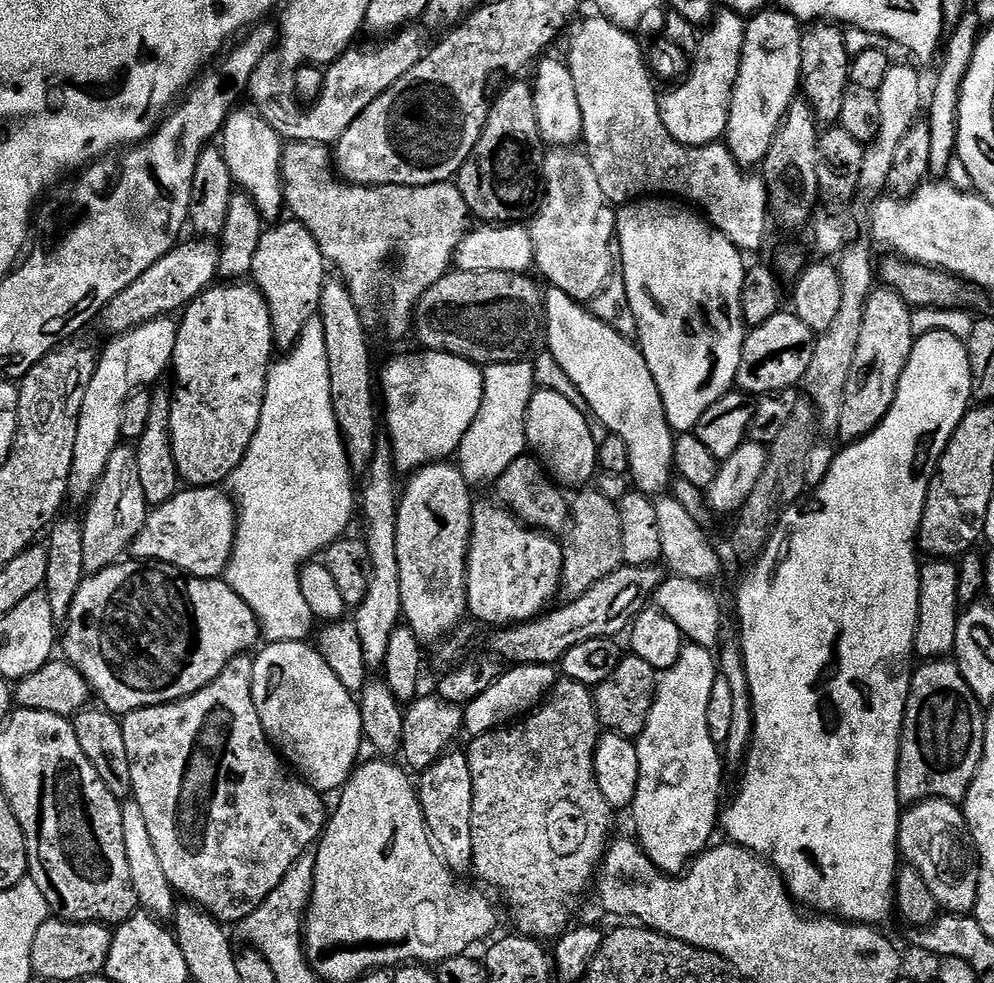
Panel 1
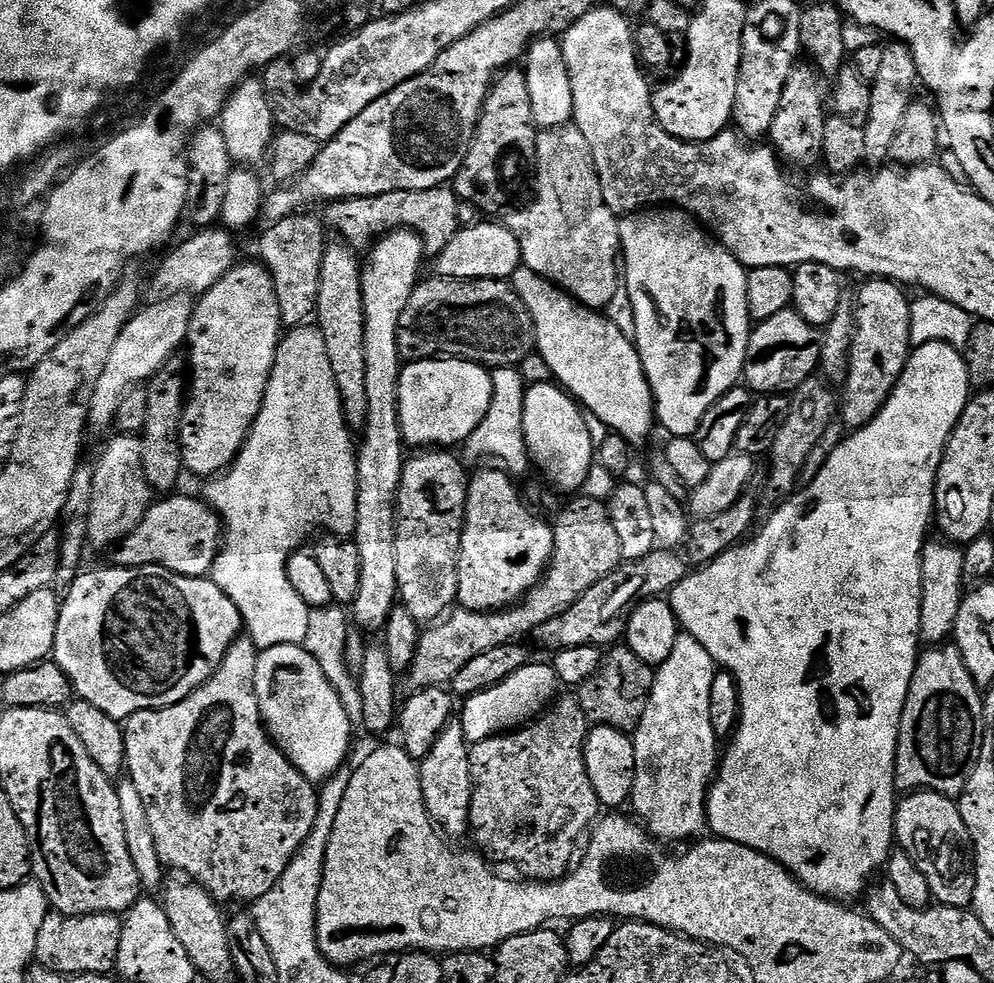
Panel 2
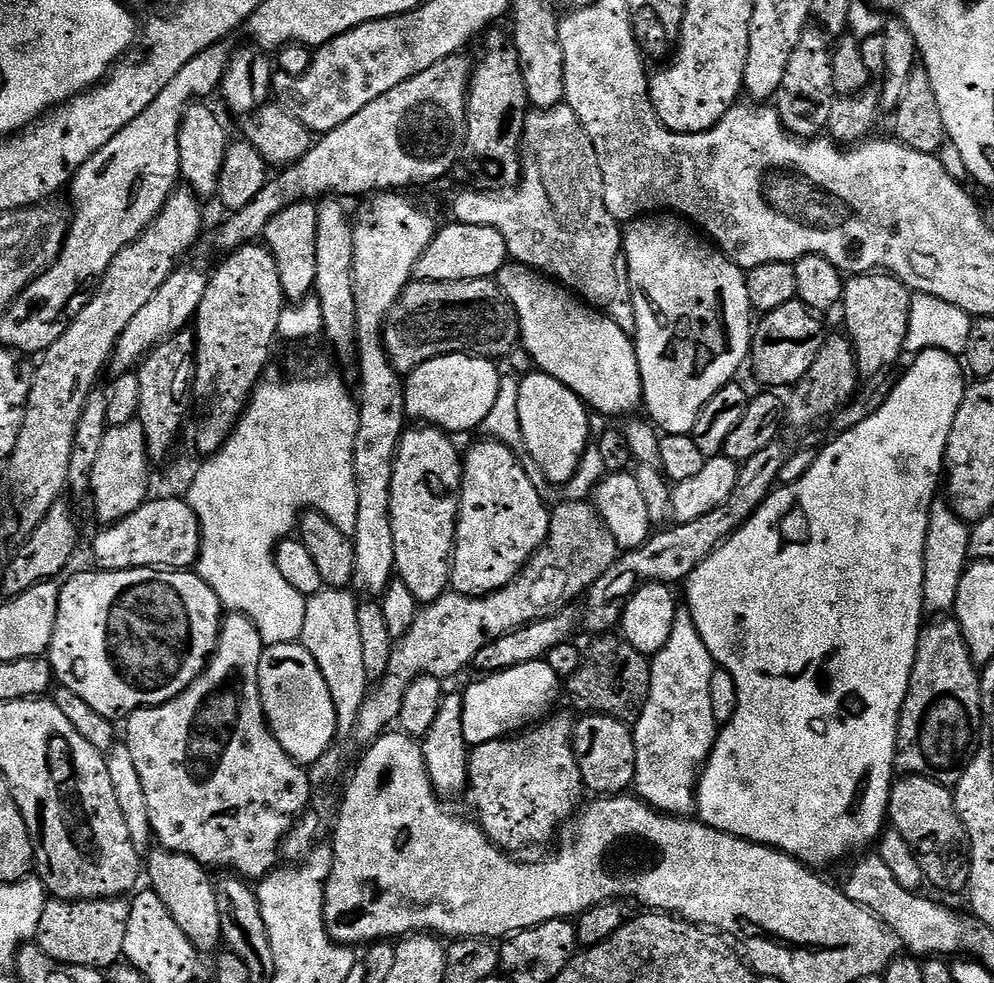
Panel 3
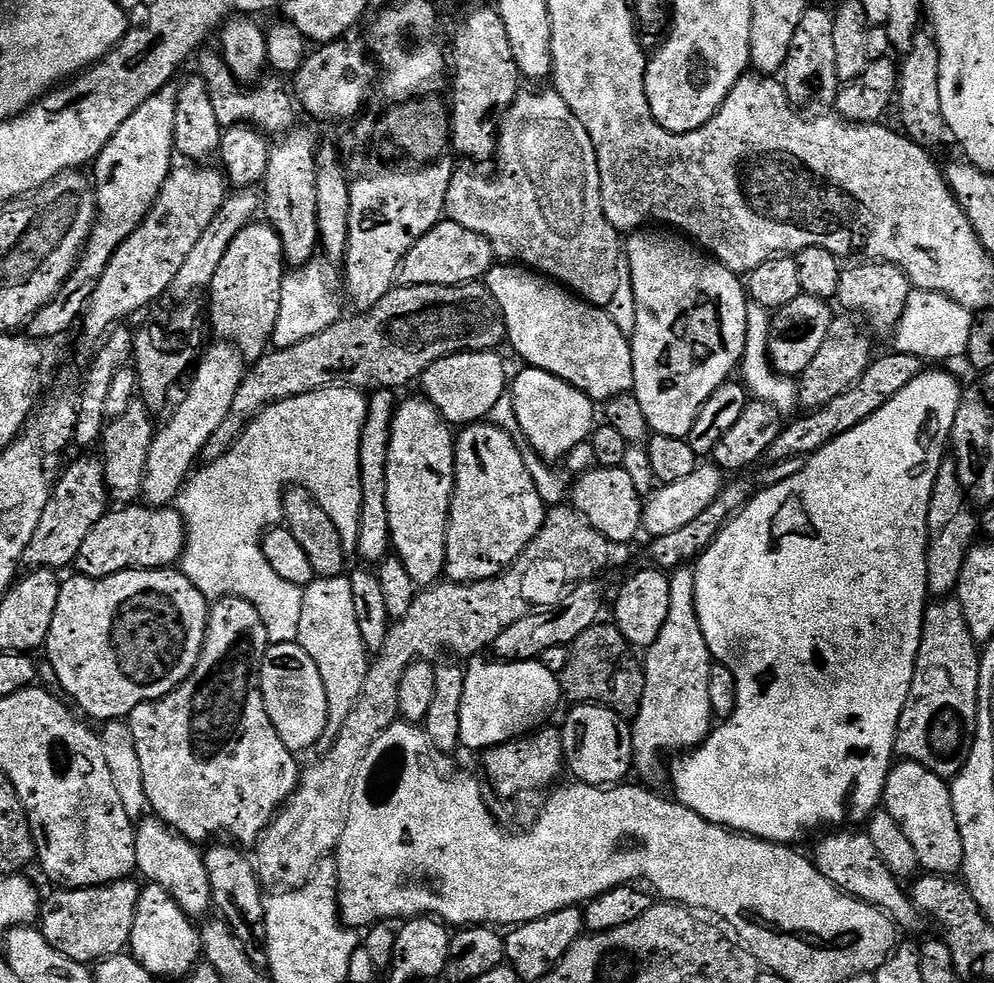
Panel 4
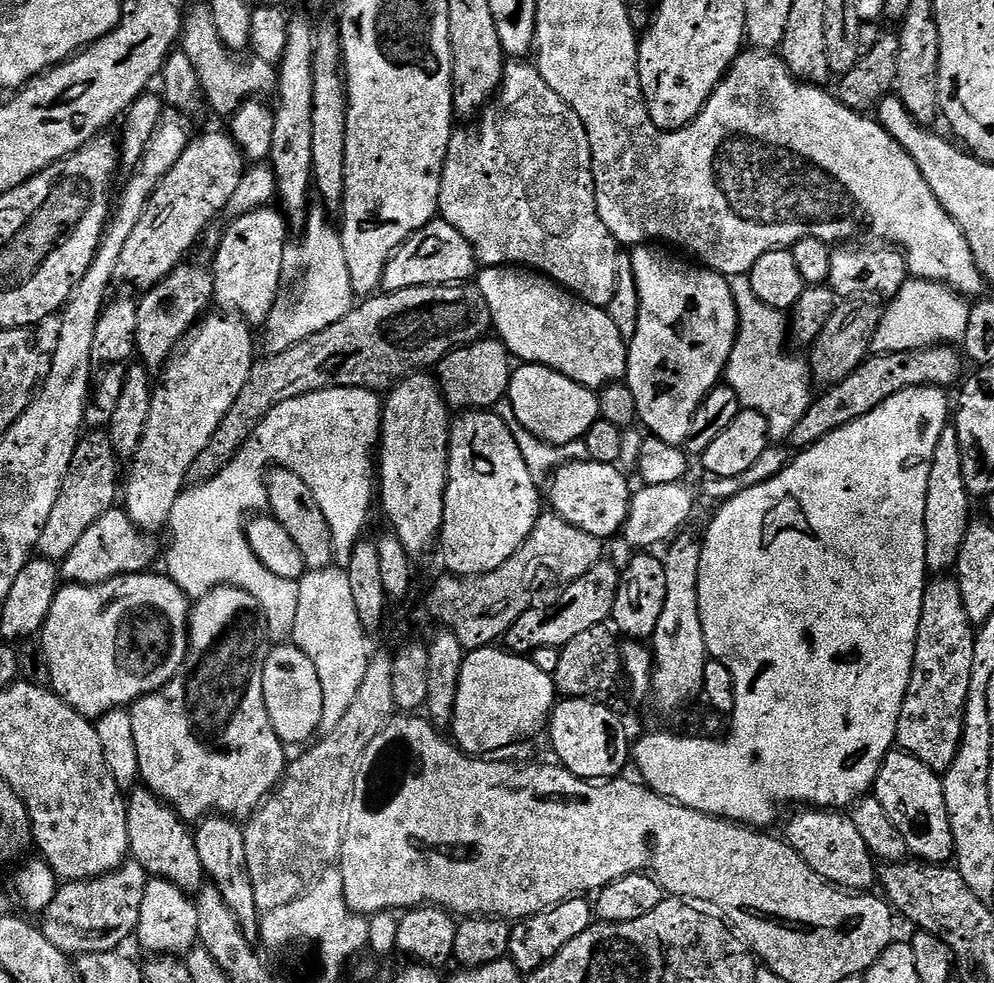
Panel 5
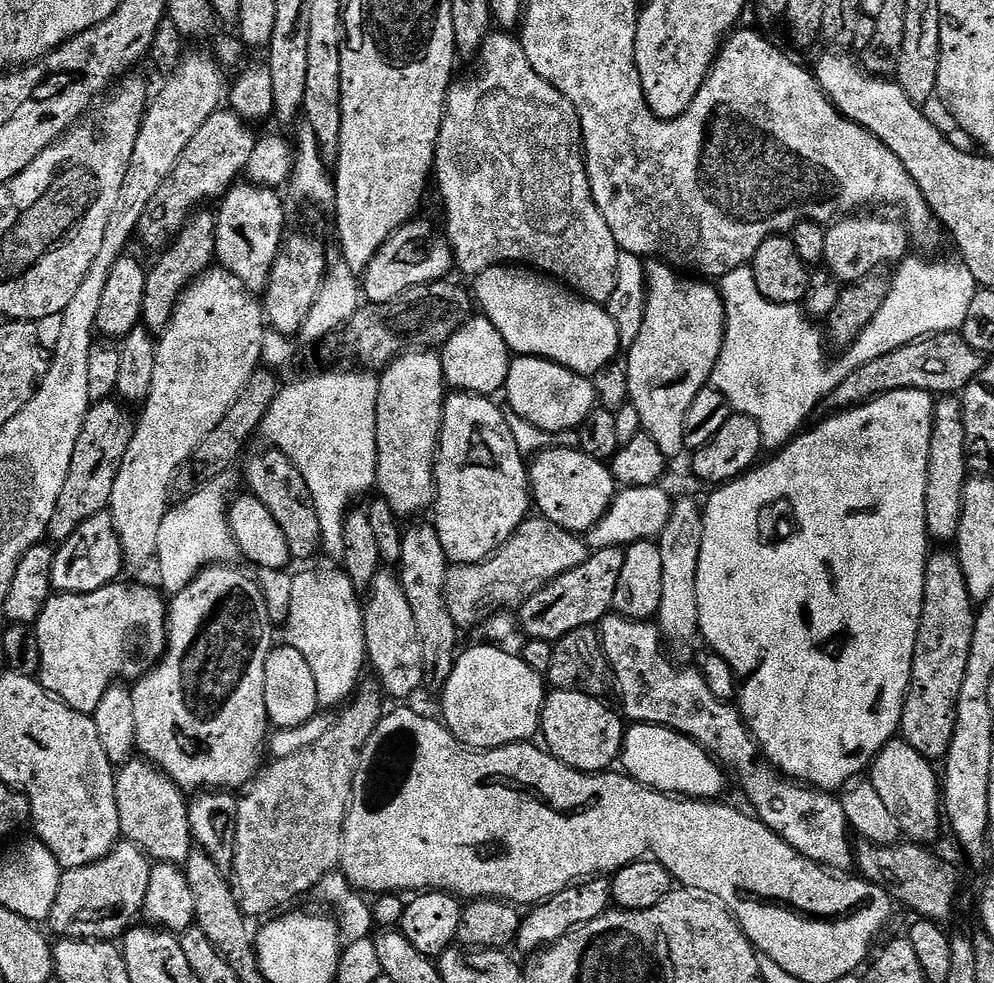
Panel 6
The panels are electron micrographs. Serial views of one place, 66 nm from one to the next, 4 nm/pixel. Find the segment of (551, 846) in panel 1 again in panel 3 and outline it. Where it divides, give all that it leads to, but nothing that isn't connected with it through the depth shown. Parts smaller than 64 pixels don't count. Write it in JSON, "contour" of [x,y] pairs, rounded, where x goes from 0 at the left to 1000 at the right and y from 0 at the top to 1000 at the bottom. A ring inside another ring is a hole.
{"contour":[[[562,724],[524,744],[518,751],[480,757],[474,762],[471,802],[479,817],[478,833],[504,865],[549,858],[562,838],[580,829],[584,813],[590,810],[588,792],[575,762],[577,732]]]}

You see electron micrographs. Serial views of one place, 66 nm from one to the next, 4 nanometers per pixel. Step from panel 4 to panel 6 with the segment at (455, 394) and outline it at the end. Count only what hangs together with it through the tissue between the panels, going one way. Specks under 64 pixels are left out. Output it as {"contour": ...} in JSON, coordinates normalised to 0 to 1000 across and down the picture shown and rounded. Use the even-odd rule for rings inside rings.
{"contour":[[[486,319],[476,320],[475,325],[447,349],[442,359],[447,377],[447,389],[452,396],[463,401],[498,404],[499,398],[506,396],[511,389],[513,355],[501,340],[501,336]]]}

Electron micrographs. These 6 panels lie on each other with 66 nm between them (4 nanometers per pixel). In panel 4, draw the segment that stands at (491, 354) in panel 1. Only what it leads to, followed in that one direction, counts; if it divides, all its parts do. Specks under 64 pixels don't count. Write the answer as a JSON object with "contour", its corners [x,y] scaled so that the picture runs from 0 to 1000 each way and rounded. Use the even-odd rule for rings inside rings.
{"contour":[[[487,287],[458,291],[399,291],[392,299],[388,299],[388,303],[384,303],[384,307],[380,307],[380,311],[365,319],[354,320],[358,321],[347,320],[322,340],[308,344],[290,355],[271,356],[263,366],[257,367],[235,401],[231,421],[227,421],[223,433],[211,442],[211,450],[207,450],[203,461],[204,471],[214,472],[223,466],[234,456],[238,446],[251,438],[259,421],[273,411],[279,411],[281,407],[312,401],[322,395],[403,397],[413,387],[422,388],[437,368],[456,362],[458,358],[493,358],[502,355],[502,350],[506,351],[511,341],[507,317]]]}

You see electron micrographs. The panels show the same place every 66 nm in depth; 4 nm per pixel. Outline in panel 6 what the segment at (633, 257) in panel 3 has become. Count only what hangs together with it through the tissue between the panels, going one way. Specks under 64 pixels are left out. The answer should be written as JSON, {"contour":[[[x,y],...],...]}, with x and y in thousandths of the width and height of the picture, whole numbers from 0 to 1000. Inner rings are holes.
{"contour":[[[656,262],[649,268],[648,284],[652,305],[648,308],[648,327],[646,336],[636,354],[631,355],[632,370],[630,377],[633,389],[633,408],[642,417],[646,436],[649,443],[658,446],[662,456],[670,466],[689,459],[689,427],[694,413],[707,395],[713,394],[716,377],[720,374],[722,364],[728,351],[728,304],[724,301],[723,292],[714,290],[704,283],[693,283],[685,279],[674,269],[663,262]]]}

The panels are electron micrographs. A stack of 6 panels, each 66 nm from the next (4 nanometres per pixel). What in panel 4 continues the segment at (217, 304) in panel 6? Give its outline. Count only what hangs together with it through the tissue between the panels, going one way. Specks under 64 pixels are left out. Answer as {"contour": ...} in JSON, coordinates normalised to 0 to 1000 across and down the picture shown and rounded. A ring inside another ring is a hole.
{"contour":[[[217,348],[208,358],[209,355],[188,388],[189,400],[182,405],[177,416],[172,416],[173,424],[162,435],[160,432],[159,438],[153,445],[143,502],[144,508],[150,514],[169,515],[181,504],[186,488],[193,483],[202,467],[207,450],[211,450],[211,442],[215,442],[219,433],[223,433],[227,421],[231,421],[235,401],[247,381],[245,364],[230,349]]]}

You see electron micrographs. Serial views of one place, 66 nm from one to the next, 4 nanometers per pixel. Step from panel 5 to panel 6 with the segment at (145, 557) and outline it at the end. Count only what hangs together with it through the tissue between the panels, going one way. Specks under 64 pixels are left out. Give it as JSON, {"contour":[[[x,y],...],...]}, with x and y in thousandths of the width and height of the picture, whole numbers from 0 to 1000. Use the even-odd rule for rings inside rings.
{"contour":[[[106,519],[82,531],[82,535],[78,535],[78,539],[55,558],[52,567],[52,601],[61,606],[91,604],[120,591],[121,581],[126,581],[126,578],[125,561],[113,534],[113,522]]]}

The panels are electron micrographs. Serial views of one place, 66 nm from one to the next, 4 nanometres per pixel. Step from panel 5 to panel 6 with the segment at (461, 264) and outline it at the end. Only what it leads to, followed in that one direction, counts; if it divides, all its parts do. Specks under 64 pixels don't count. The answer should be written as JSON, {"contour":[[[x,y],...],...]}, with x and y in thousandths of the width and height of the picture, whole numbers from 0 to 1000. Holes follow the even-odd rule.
{"contour":[[[422,227],[401,232],[376,260],[364,279],[364,301],[371,310],[390,309],[407,301],[414,293],[446,286],[457,277],[455,249],[446,239],[423,241]]]}

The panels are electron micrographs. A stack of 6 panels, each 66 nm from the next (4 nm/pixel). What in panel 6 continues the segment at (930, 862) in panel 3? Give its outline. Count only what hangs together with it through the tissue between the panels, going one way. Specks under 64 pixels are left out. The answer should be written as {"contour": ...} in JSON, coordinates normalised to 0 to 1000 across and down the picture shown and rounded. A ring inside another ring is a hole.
{"contour":[[[898,751],[881,768],[875,782],[875,797],[887,811],[887,817],[903,832],[905,845],[919,859],[938,861],[946,850],[948,838],[948,793],[934,773],[907,751]]]}

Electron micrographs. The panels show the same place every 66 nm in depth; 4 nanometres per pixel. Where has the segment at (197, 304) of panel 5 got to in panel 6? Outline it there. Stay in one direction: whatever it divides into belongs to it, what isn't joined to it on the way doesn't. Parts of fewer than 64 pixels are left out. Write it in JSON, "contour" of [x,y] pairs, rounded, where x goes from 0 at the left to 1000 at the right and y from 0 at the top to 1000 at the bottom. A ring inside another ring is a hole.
{"contour":[[[198,214],[187,226],[187,230],[177,239],[176,244],[160,257],[161,266],[148,274],[147,299],[143,303],[144,333],[154,340],[162,340],[169,335],[179,307],[192,289],[214,272],[217,264],[217,216]]]}

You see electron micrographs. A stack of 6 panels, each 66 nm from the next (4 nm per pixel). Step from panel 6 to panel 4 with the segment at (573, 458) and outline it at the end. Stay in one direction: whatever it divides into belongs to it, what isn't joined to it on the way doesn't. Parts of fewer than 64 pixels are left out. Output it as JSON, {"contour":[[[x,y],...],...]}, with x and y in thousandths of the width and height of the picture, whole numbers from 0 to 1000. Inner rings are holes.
{"contour":[[[597,475],[597,480],[592,480],[585,486],[573,501],[574,512],[588,524],[594,531],[594,535],[598,535],[598,539],[605,541],[612,552],[617,555],[623,553],[632,553],[640,544],[645,544],[646,534],[648,532],[648,514],[646,502],[642,498],[642,494],[638,494],[637,488],[634,487],[634,482],[630,482],[627,476],[605,476]]]}

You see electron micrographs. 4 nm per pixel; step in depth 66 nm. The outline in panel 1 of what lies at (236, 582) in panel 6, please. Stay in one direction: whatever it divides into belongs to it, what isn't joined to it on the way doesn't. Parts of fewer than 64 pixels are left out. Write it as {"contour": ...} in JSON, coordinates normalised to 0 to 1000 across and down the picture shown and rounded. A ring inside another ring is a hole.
{"contour":[[[253,666],[236,667],[225,679],[223,686],[219,686],[219,690],[215,690],[215,694],[211,694],[203,702],[196,704],[194,708],[186,708],[184,712],[177,712],[174,716],[140,720],[129,725],[123,732],[127,767],[131,779],[132,809],[135,811],[135,817],[143,824],[143,832],[147,832],[151,852],[155,852],[155,866],[159,868],[159,877],[163,877],[163,886],[167,889],[174,907],[180,909],[186,917],[204,924],[226,942],[238,941],[249,931],[256,930],[268,918],[268,914],[271,914],[276,903],[284,897],[288,889],[291,889],[293,883],[325,850],[326,839],[330,837],[332,829],[331,823],[326,823],[327,811],[301,788],[292,784],[291,778],[284,772],[283,766],[266,746],[266,740],[260,730],[260,722],[256,718],[254,709],[254,691],[256,690],[254,673]]]}

